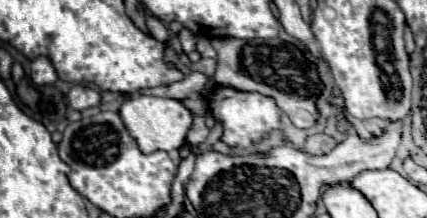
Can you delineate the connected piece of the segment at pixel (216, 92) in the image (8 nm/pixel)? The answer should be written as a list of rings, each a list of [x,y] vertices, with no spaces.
[[[215,87],[211,91],[209,109],[213,111],[215,119],[223,121],[223,127],[225,127],[223,141],[231,147],[245,149],[253,145],[257,139],[261,139],[263,133],[275,131],[279,127],[279,115],[281,115],[279,107],[275,105],[273,99],[259,95],[259,93],[243,93],[243,91],[229,89],[229,87]]]

